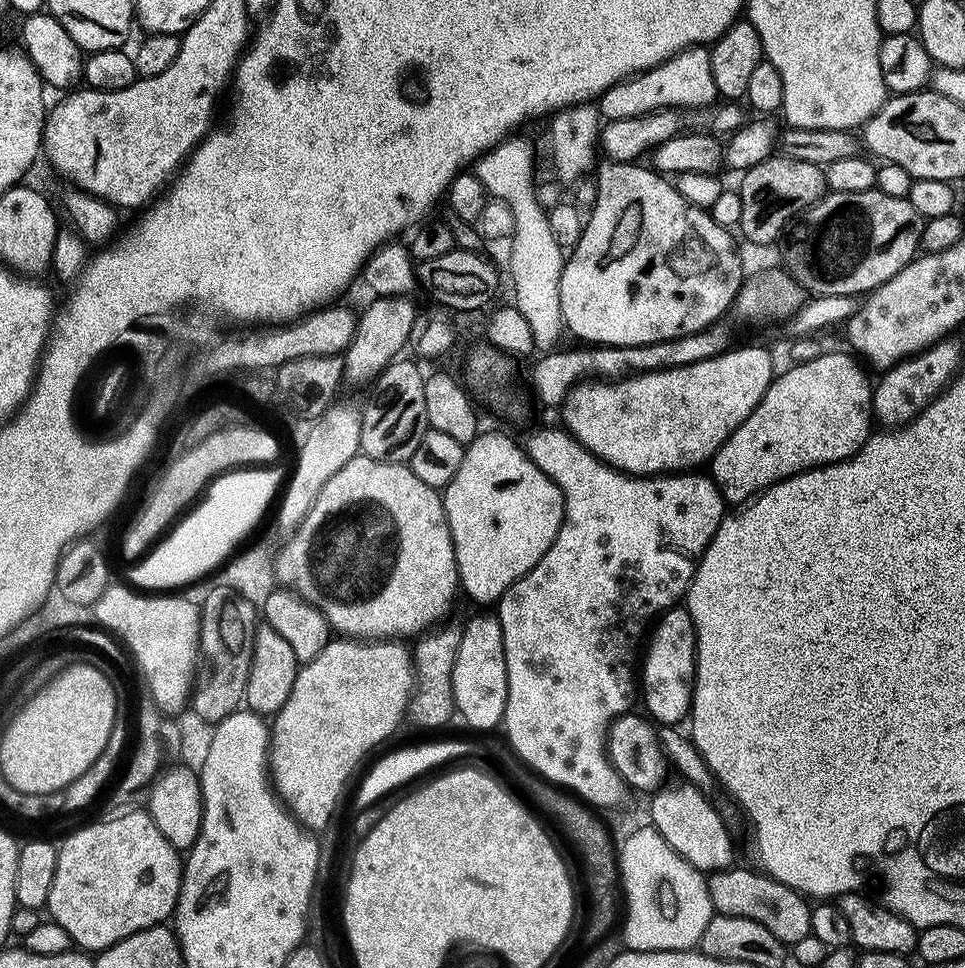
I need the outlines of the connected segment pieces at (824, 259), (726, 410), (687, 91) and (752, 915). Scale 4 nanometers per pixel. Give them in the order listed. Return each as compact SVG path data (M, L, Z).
M878 191L863 192L862 194L842 194L841 192L828 192L821 196L817 204L811 204L809 208L805 208L799 213L798 219L791 225L790 231L787 233L788 245L784 248L783 267L786 271L804 287L805 293L812 296L833 296L834 294L846 294L857 298L863 297L865 294L875 292L878 286L882 286L890 278L894 278L894 274L898 274L898 270L906 267L911 260L916 259L921 251L920 239L924 233L925 219L918 214L918 210L914 210L914 206L906 198L890 198L890 194L882 194Z
M733 347L720 356L710 358L706 362L694 362L690 366L671 368L661 372L644 372L641 376L629 376L626 380L613 380L611 382L581 382L564 397L562 411L564 411L563 427L586 450L593 452L599 460L604 460L611 468L620 472L628 472L631 476L663 476L699 469L699 464L707 465L715 456L717 450L724 445L734 429L746 419L758 406L758 402L766 394L766 390L772 385L774 371L772 372L772 356L764 348L736 348Z
M697 46L674 54L666 62L631 76L621 84L610 86L598 97L598 107L601 117L605 121L610 121L645 116L651 112L659 112L661 108L704 110L715 105L717 100L714 70L710 70L710 51L707 47Z
M733 866L724 868L721 872L707 873L708 893L713 909L721 916L746 918L766 926L766 930L770 930L770 934L774 934L774 938L778 938L785 946L797 944L812 930L810 926L812 910L809 901L795 888L778 882L763 871L755 871Z

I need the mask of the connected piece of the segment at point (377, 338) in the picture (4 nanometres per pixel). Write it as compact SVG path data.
M382 296L371 301L373 304L369 306L368 309L365 310L364 313L360 312L357 322L356 322L356 334L349 342L349 346L342 353L342 357L344 359L344 375L343 379L345 381L350 382L352 384L364 384L367 382L375 381L376 377L380 375L380 371L387 366L387 364L392 363L393 360L397 359L407 349L408 347L408 339L410 338L410 326L414 326L414 322L416 321L418 315L418 308L415 308L411 303L413 302L409 297L406 296Z

